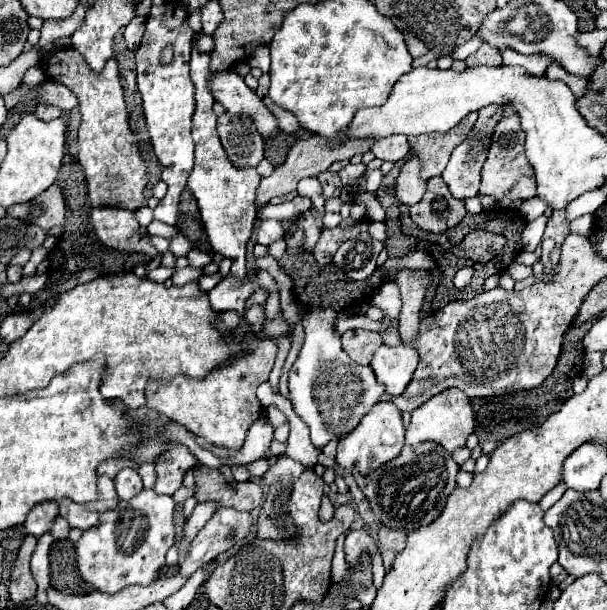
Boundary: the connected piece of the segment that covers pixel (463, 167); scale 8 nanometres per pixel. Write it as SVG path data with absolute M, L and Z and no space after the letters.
M486 106L478 112L478 120L474 124L474 128L470 130L468 138L454 148L452 156L450 156L450 162L446 166L446 170L442 172L442 178L444 182L448 184L450 192L454 198L458 200L466 200L466 198L472 198L472 196L478 196L478 186L480 186L480 170L482 170L482 164L486 160L486 154L488 154L488 148L490 148L490 142L492 142L492 132L498 124L498 120L502 118L502 112L504 108L502 106Z

